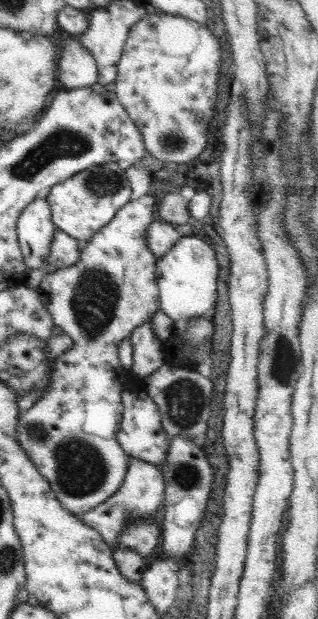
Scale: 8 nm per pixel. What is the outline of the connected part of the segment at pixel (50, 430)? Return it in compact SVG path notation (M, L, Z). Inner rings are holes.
M143 195L128 202L108 225L104 225L90 241L81 245L80 258L76 264L44 274L40 282L40 301L50 312L56 327L70 335L73 345L55 359L49 386L43 391L41 399L19 416L17 442L38 473L49 483L62 507L77 518L116 493L128 470L129 455L121 448L115 433L123 409L123 384L132 374L121 364L117 345L129 338L138 326L150 322L160 307L156 276L159 259L150 252L146 242L147 228L154 222L158 200L156 195Z

